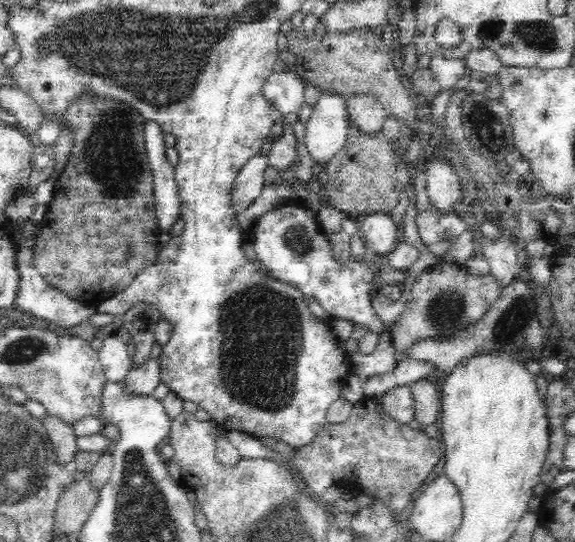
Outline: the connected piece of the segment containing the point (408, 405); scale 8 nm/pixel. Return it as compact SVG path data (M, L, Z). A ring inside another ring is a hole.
M402 386L382 394L382 410L400 424L410 424L416 420L416 404L412 398L412 386Z

